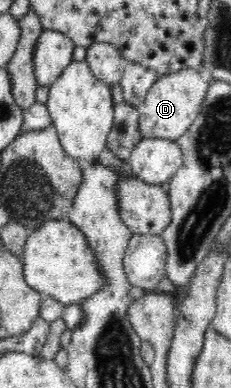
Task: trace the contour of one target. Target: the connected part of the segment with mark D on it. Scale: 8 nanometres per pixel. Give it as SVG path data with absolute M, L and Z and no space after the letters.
M182 68L172 74L158 75L144 101L136 108L138 129L144 138L165 138L175 142L192 124L206 99L209 83L202 79L198 70Z

